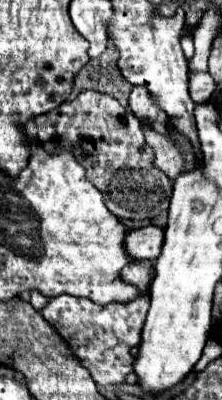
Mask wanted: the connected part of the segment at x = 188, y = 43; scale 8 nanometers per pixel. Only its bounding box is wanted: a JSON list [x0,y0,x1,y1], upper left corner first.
[181,28,194,61]

